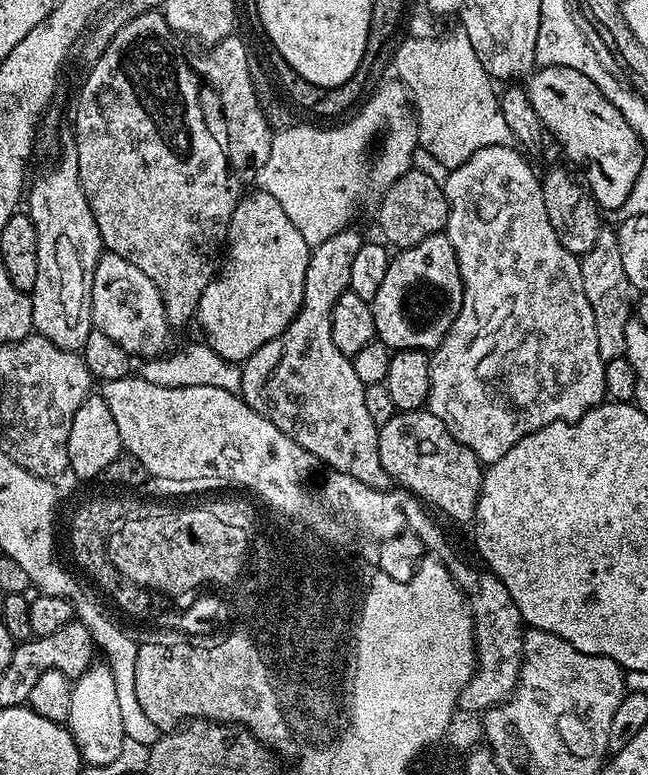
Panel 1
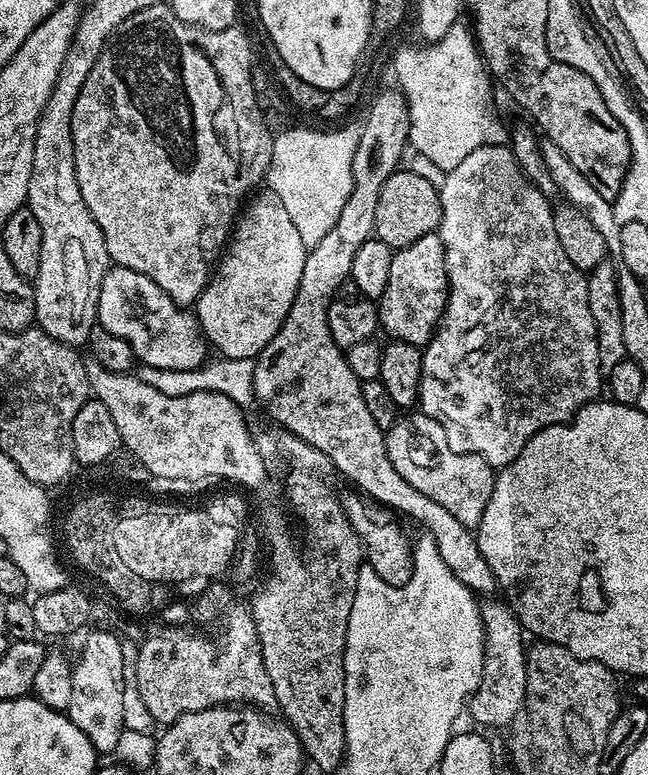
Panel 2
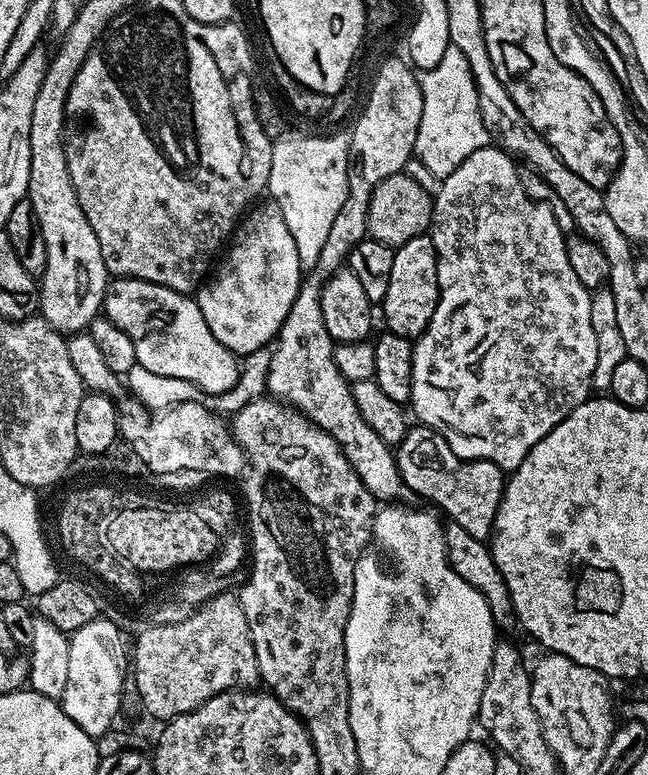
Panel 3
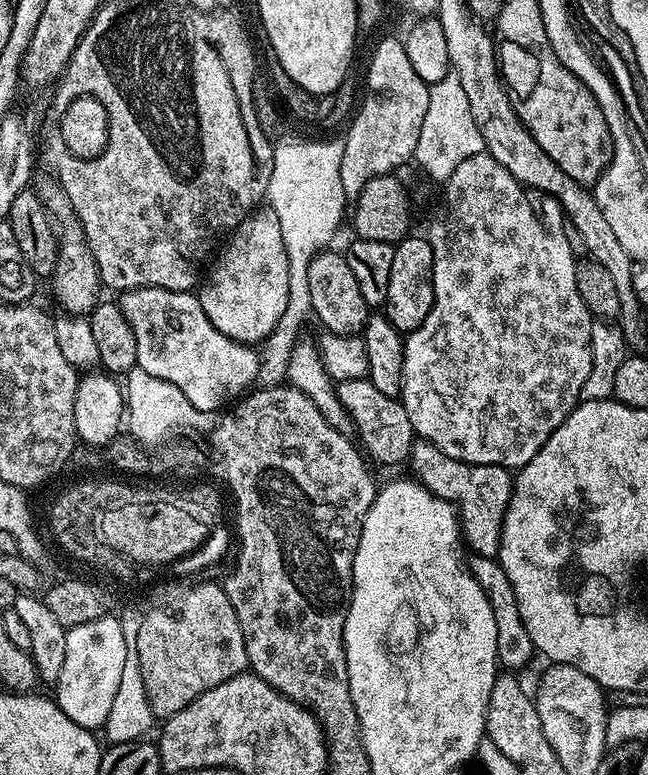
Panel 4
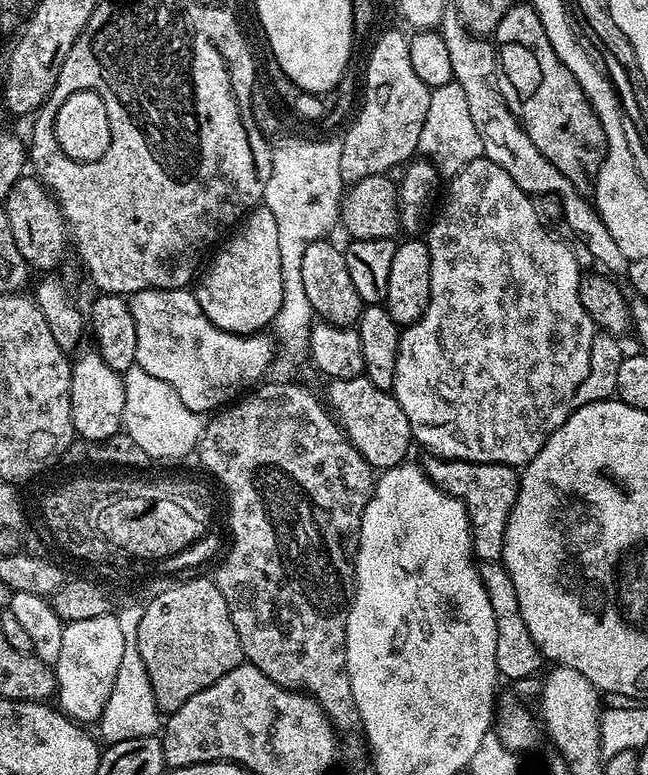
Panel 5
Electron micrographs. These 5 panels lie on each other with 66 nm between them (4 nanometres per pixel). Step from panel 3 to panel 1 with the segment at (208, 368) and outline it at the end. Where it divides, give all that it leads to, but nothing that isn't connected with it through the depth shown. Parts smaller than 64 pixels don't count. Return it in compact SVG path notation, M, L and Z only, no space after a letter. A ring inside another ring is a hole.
M107 250L101 251L90 268L92 289L90 290L90 310L92 327L102 331L113 342L118 342L132 358L155 358L169 351L174 329L166 318L166 310L154 282L130 266L126 258Z

